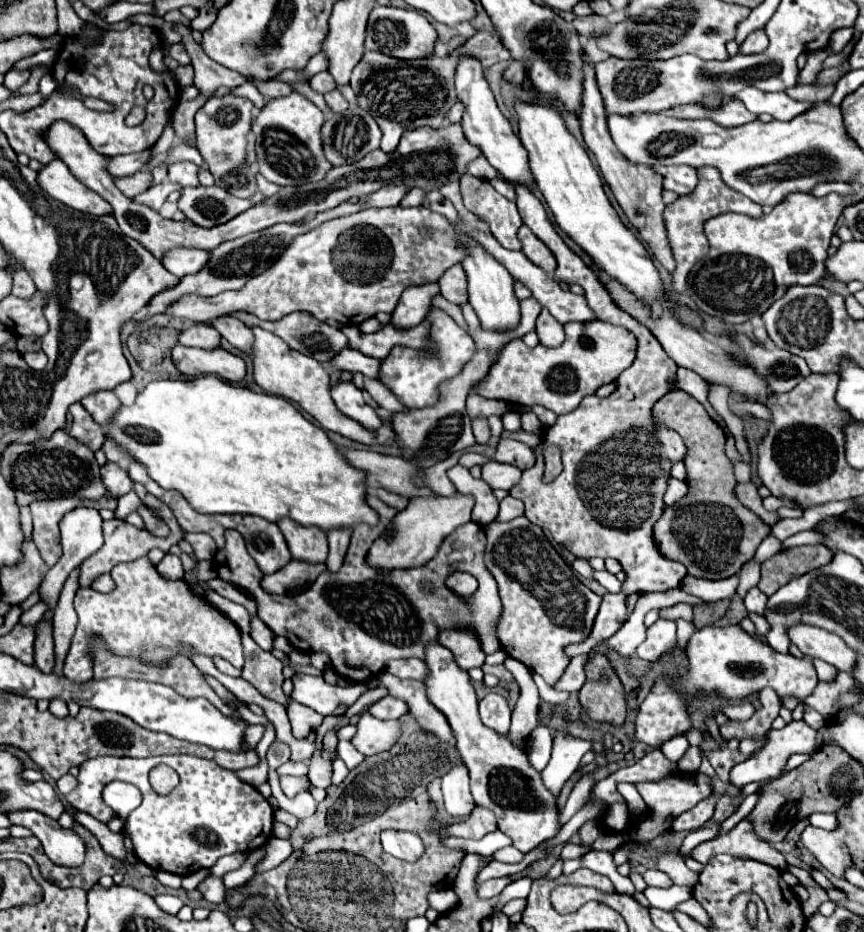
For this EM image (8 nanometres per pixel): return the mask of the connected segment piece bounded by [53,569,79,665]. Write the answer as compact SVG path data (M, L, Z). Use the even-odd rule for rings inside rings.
M73 569L73 573L69 575L69 579L63 585L59 603L55 607L55 615L53 615L53 629L55 629L55 665L63 665L65 661L65 653L69 649L71 637L75 633L75 625L77 625L77 613L73 609L73 597L79 589L77 583L77 569Z

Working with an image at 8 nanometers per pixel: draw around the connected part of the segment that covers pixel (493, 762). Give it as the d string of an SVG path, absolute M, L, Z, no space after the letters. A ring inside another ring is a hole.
M429 643L425 663L429 667L429 677L425 681L429 701L449 719L457 749L469 769L475 803L495 813L499 831L511 837L513 845L523 853L535 849L543 839L555 837L559 833L559 809L553 793L543 785L541 773L529 763L527 745L513 745L509 733L493 733L483 725L469 675L457 669L453 653L447 647Z

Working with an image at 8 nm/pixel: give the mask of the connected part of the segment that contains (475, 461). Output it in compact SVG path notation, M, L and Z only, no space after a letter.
M465 453L461 455L459 463L465 465L465 467L473 467L473 465L485 465L489 461L487 455L479 455L479 453Z

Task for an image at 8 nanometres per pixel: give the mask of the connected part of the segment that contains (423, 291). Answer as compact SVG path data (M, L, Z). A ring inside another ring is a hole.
M437 283L407 287L391 313L389 325L401 325L401 329L411 329L413 325L419 325L425 319L425 313L431 307L431 297L437 291L439 291Z

